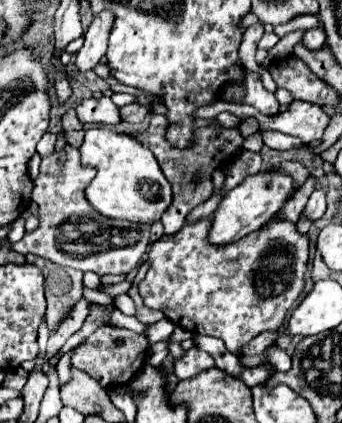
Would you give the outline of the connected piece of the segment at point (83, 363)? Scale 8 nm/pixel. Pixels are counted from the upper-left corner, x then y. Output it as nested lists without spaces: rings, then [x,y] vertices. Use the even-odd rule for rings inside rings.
[[[104,325],[98,331],[94,331],[84,343],[80,343],[80,347],[72,355],[72,365],[76,369],[88,373],[90,377],[94,377],[102,387],[126,385],[132,379],[134,371],[138,371],[146,363],[148,345],[150,343],[148,343],[146,335],[138,335],[134,331],[128,331],[128,329],[116,327],[116,325]],[[116,339],[124,341],[124,345],[120,349],[114,345]]]

